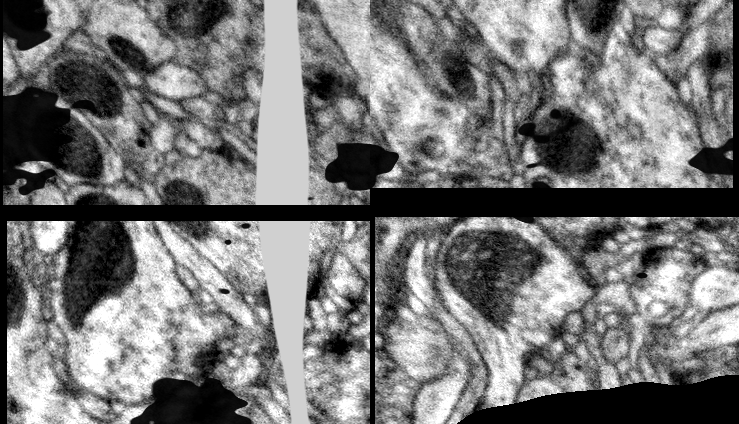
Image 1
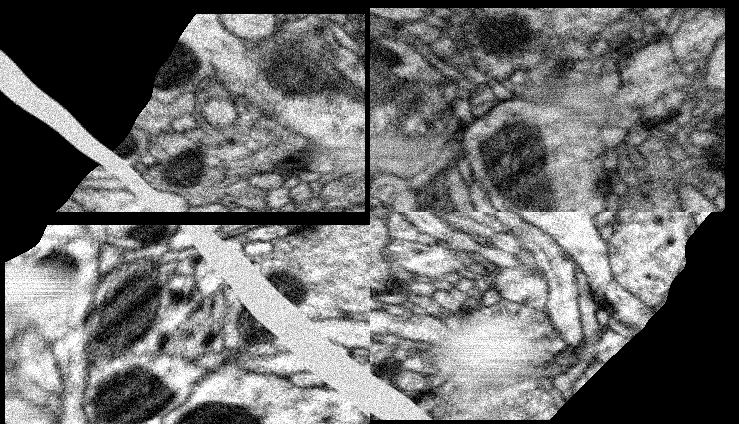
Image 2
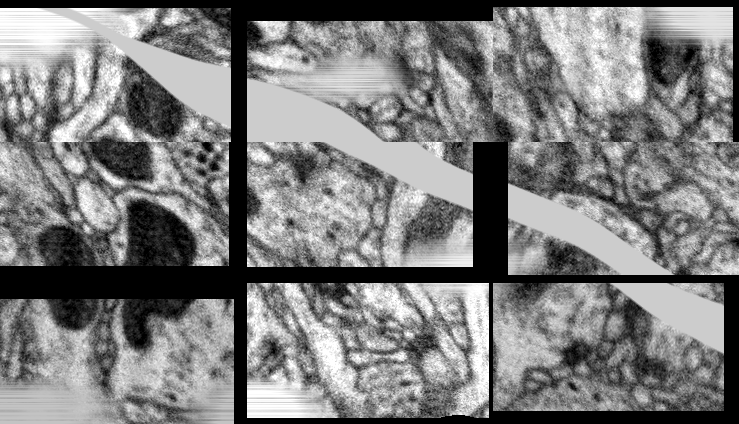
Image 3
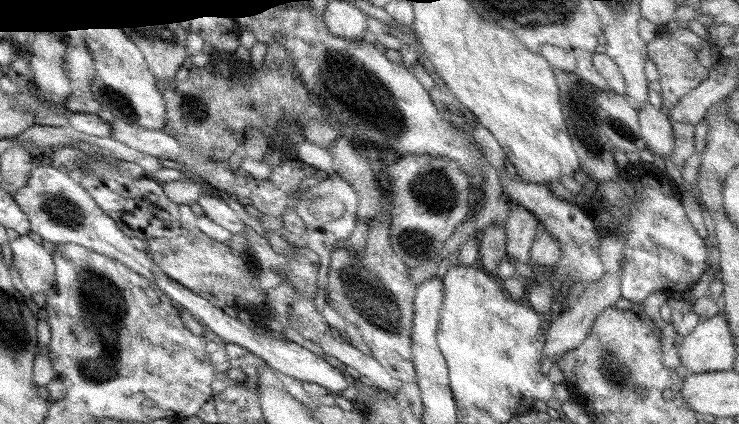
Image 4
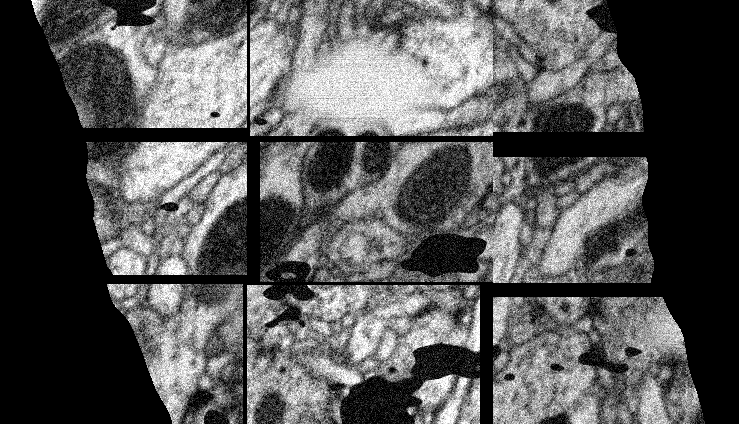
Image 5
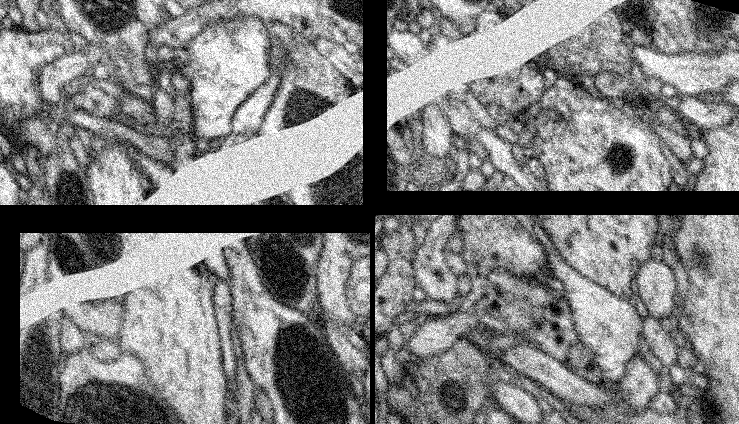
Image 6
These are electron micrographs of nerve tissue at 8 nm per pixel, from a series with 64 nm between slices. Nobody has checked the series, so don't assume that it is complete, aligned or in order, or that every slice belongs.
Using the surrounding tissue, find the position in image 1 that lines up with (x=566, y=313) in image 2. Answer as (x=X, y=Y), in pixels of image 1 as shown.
(x=442, y=402)

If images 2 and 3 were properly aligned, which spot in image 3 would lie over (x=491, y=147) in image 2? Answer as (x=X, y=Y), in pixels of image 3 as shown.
(x=553, y=248)

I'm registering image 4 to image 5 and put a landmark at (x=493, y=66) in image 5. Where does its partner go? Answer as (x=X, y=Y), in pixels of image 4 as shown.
(x=467, y=408)

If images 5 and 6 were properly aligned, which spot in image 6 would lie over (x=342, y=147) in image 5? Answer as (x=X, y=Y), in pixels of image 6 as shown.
(x=277, y=256)

